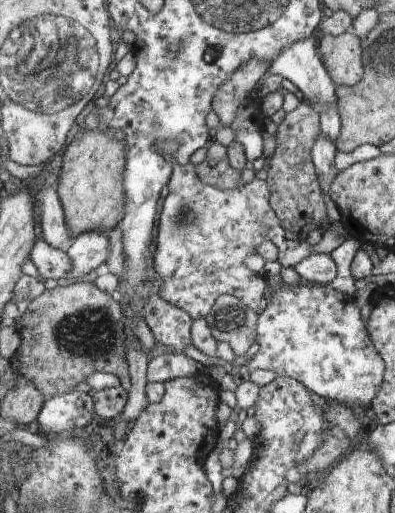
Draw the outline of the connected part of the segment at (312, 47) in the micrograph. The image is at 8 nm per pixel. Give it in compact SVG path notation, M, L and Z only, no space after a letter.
M313 36L292 44L290 48L284 48L284 52L281 52L272 63L270 70L264 74L264 78L256 84L254 91L260 88L263 80L268 76L280 75L282 78L290 80L302 92L303 98L306 98L320 114L328 108L339 108L338 86L335 80L331 79L331 74L328 72L327 65L324 64L323 58L318 56L318 48L318 42Z

